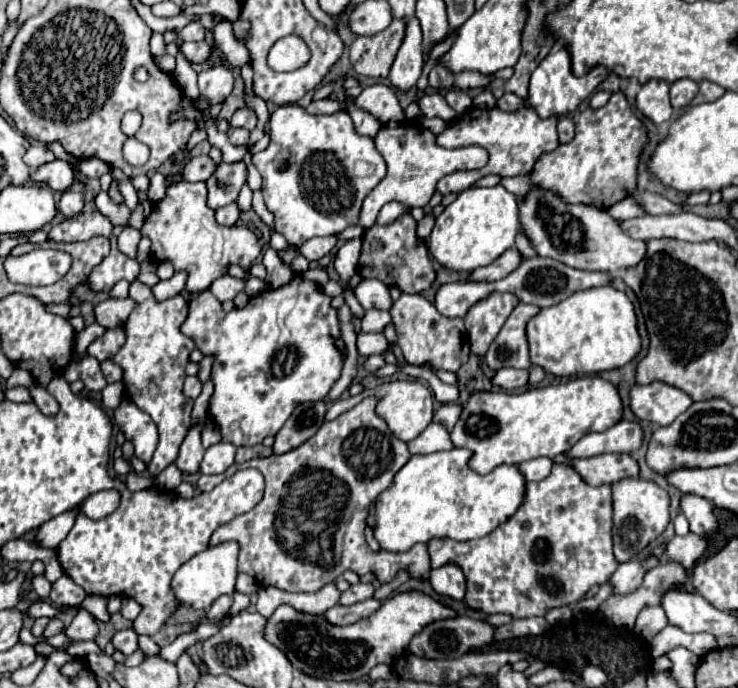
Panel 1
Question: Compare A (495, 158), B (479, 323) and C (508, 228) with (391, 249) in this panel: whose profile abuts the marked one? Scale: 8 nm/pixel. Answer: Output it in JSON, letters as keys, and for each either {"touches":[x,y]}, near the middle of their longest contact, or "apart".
{"A":"apart","B":"apart","C":{"touches":[429,253]}}

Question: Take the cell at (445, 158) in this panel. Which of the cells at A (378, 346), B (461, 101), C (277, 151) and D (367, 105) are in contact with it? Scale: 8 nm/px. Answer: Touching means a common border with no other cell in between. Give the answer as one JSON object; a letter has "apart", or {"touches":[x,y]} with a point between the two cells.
{"A":"apart","B":"apart","C":{"touches":[378,182]},"D":{"touches":[395,125]}}

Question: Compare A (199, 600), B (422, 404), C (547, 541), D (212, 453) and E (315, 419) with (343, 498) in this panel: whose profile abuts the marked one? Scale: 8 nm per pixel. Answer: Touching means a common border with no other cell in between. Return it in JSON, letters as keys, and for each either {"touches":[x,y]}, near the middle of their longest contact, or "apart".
{"A":{"touches":[237,553]},"B":{"touches":[380,416]},"C":{"touches":[429,556]},"D":{"touches":[217,473]},"E":{"touches":[300,444]}}

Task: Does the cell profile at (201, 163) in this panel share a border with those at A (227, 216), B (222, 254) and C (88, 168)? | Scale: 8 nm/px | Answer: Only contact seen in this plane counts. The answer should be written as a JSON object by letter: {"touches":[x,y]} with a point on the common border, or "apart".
{"A":"apart","B":{"touches":[193,181]},"C":"apart"}

